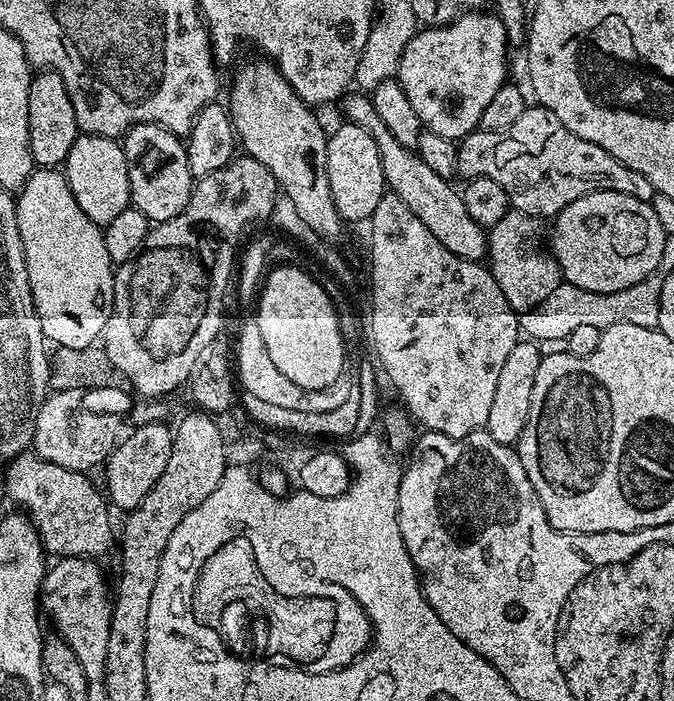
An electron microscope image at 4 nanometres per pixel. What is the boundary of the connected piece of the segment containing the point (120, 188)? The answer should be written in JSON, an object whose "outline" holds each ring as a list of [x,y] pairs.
{"outline":[[[77,135],[62,165],[62,175],[84,219],[97,225],[107,226],[129,203],[126,165],[122,148],[115,139],[106,136]]]}

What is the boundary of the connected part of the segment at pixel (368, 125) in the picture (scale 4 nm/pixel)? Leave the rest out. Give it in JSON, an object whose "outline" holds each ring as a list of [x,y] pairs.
{"outline":[[[352,90],[343,97],[344,117],[343,119],[349,124],[358,126],[366,132],[372,139],[379,156],[379,163],[383,172],[385,185],[390,189],[391,195],[397,196],[410,211],[423,222],[428,229],[438,238],[438,242],[442,242],[442,246],[446,246],[446,250],[450,250],[456,256],[463,256],[464,259],[473,262],[479,261],[486,252],[486,232],[479,224],[475,224],[473,220],[466,214],[464,203],[460,201],[460,192],[452,189],[448,185],[449,181],[445,177],[439,176],[434,170],[430,170],[430,166],[426,166],[426,162],[422,162],[419,155],[408,153],[409,149],[398,142],[394,138],[392,131],[384,125],[382,118],[378,118],[378,110],[374,110],[371,95],[365,94],[360,90]]]}

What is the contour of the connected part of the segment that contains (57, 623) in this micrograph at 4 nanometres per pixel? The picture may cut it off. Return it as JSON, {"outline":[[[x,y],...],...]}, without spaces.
{"outline":[[[67,556],[65,558],[60,558],[55,561],[56,565],[49,567],[44,573],[44,579],[42,581],[42,608],[52,615],[52,620],[54,622],[54,628],[57,633],[62,631],[64,628],[108,628],[108,622],[110,619],[110,604],[106,599],[106,592],[104,596],[104,580],[100,577],[100,568],[96,565],[97,561],[92,558],[85,558],[82,556]]]}

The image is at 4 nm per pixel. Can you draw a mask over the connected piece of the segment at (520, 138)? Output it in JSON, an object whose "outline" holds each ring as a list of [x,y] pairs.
{"outline":[[[539,106],[525,107],[522,118],[518,118],[518,122],[514,122],[514,126],[506,130],[497,132],[477,130],[468,133],[463,140],[459,141],[456,162],[459,175],[464,175],[464,178],[478,176],[490,178],[495,184],[502,186],[502,190],[508,195],[509,205],[515,211],[523,212],[524,215],[533,218],[555,217],[556,213],[570,206],[570,202],[591,192],[621,192],[646,201],[651,201],[654,195],[654,189],[642,174],[630,170],[625,164],[618,162],[610,154],[606,154],[606,150],[602,150],[600,146],[594,146],[578,138],[570,130],[566,130],[562,122],[558,122],[553,112]]]}

